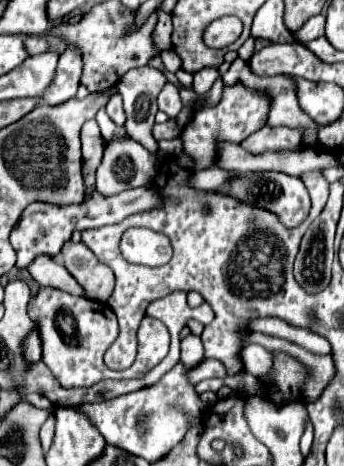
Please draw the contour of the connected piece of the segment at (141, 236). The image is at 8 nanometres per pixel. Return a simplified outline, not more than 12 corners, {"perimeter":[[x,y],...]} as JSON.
{"perimeter":[[129,228],[121,252],[129,262],[161,266],[171,260],[169,238]]}

